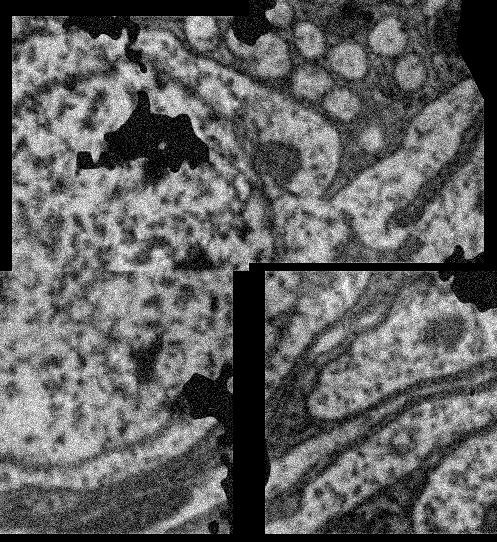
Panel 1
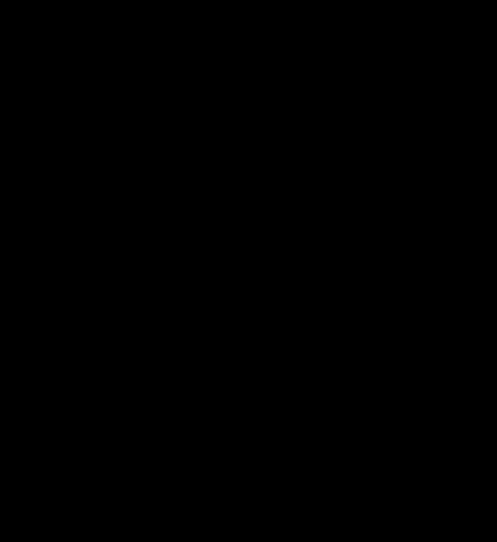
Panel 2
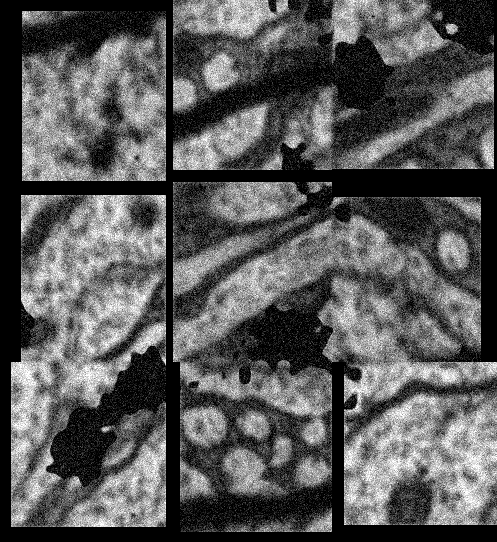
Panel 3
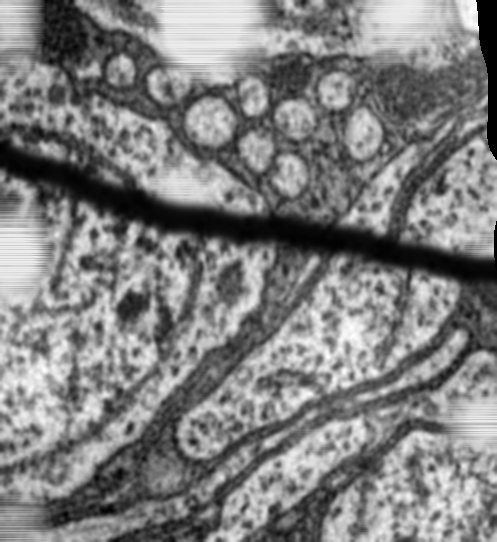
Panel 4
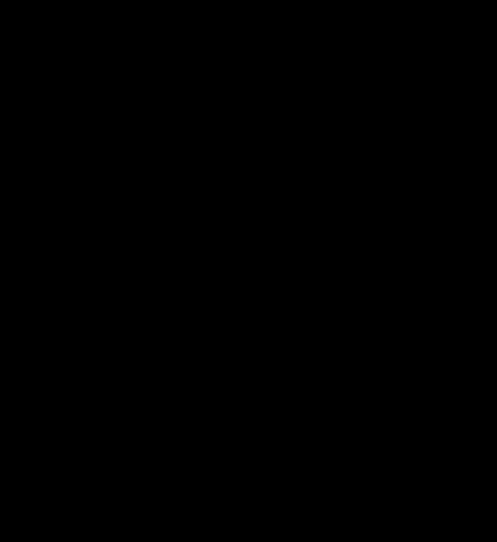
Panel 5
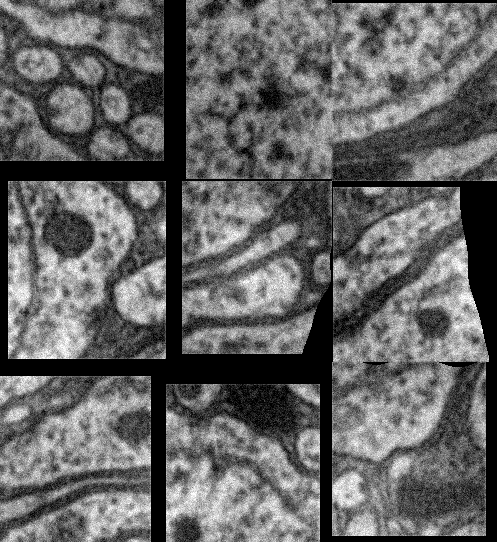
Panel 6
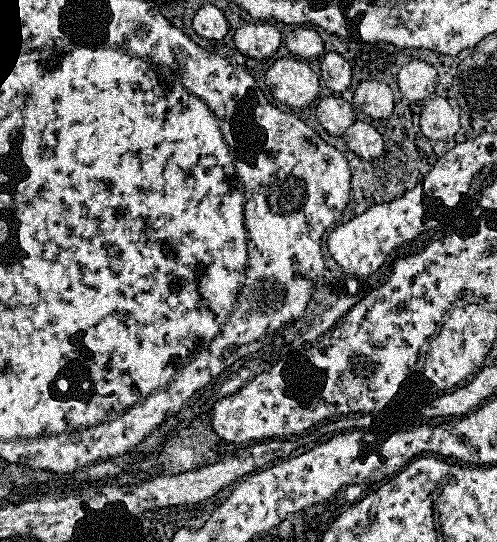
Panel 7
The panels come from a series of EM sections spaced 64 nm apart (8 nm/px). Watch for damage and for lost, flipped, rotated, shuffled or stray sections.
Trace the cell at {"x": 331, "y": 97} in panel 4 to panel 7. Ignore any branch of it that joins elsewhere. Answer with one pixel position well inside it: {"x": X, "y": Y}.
{"x": 418, "y": 79}

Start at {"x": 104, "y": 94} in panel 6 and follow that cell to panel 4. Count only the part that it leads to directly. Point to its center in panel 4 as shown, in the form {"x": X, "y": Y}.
{"x": 254, "y": 97}

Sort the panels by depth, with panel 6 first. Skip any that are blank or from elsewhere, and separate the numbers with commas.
6, 1, 3, 7, 4

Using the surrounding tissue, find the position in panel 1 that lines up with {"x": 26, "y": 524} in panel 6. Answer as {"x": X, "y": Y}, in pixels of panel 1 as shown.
{"x": 360, "y": 446}

